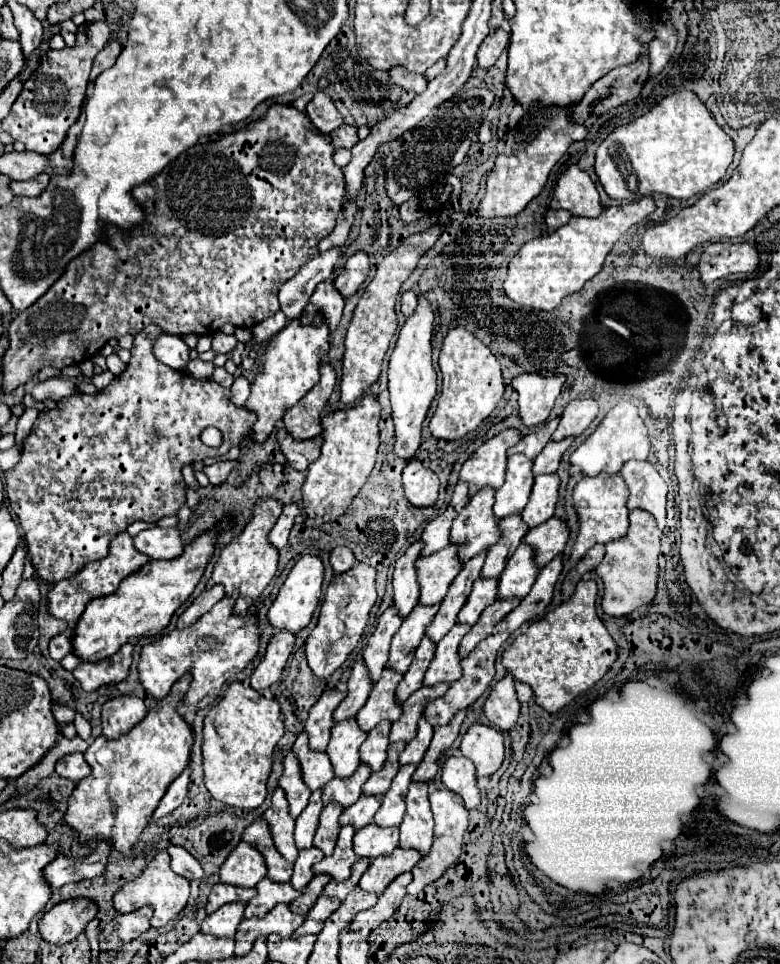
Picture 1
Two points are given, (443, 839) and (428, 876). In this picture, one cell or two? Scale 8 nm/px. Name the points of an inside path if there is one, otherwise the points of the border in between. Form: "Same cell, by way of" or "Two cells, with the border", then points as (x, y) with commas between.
Same cell, by way of (440, 862)

